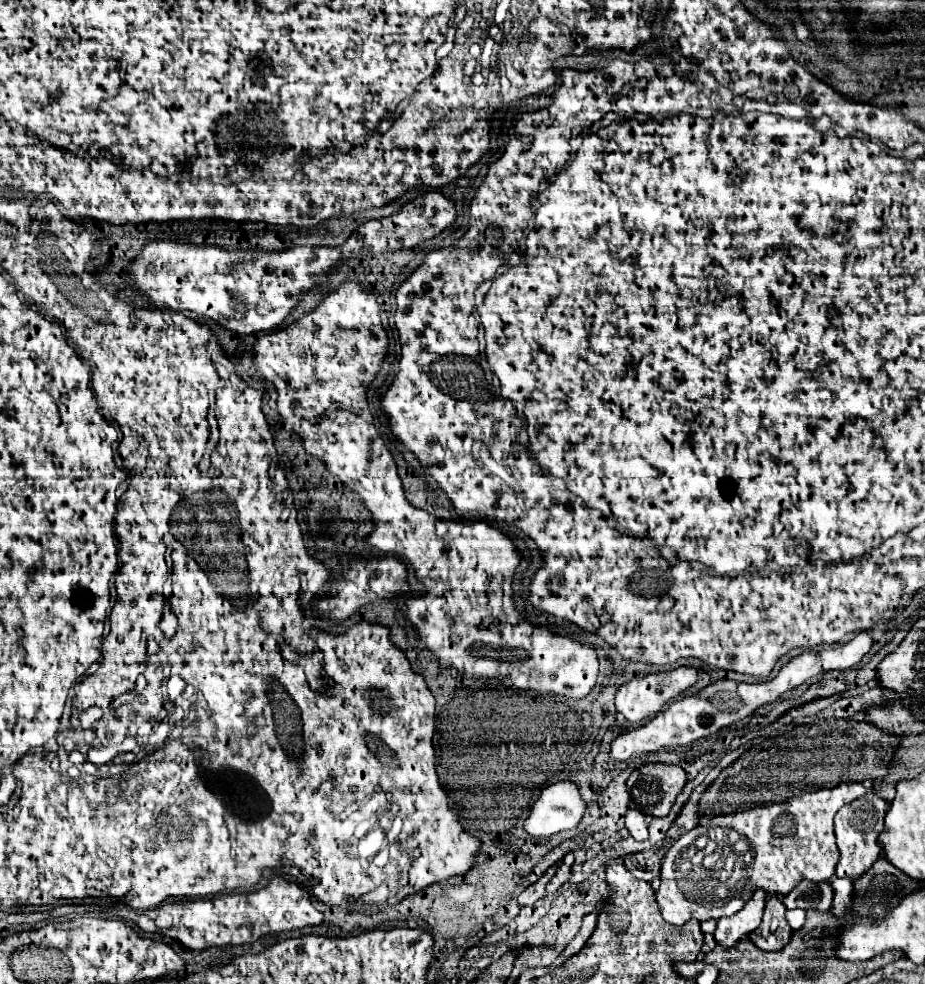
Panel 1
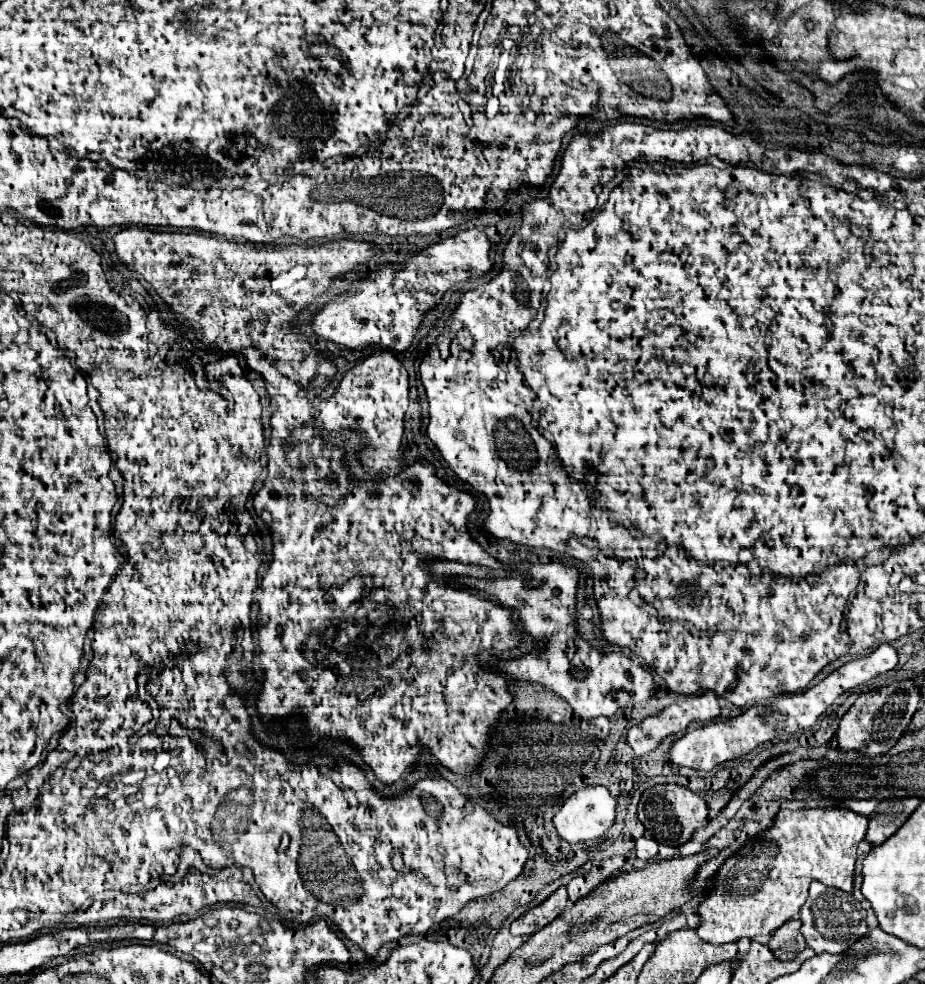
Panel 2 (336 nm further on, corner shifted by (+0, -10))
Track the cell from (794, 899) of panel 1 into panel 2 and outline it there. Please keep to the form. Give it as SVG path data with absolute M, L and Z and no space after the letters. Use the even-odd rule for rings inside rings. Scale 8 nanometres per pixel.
M813 882L809 888L809 898L801 908L801 934L807 940L807 946L819 954L819 952L831 952L831 954L843 954L855 944L855 940L861 940L869 928L867 928L867 910L863 910L861 902L855 900L851 894L827 888L819 882Z

